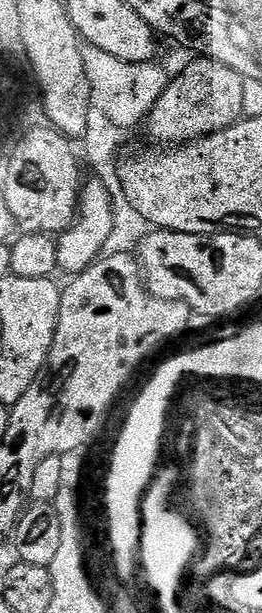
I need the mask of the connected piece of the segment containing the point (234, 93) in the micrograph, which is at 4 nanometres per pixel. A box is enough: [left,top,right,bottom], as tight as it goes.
[146,57,244,145]

